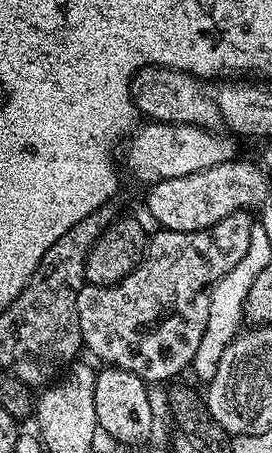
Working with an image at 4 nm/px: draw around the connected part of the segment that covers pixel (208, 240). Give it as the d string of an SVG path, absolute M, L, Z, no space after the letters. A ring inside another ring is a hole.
M242 210L223 218L218 224L212 224L210 228L205 228L202 232L166 232L157 230L149 236L149 246L145 250L145 258L135 271L127 274L125 278L117 284L91 284L86 283L84 288L77 292L77 313L79 314L79 330L81 331L81 342L86 349L90 348L99 359L105 360L106 365L114 368L122 368L131 374L135 374L143 381L154 382L153 380L172 381L181 371L188 369L195 358L195 352L199 347L203 332L207 329L208 300L213 286L219 282L222 276L227 275L231 270L235 270L235 262L243 254L247 254L247 246L251 246L251 230L255 227L255 220L252 220L248 211Z

